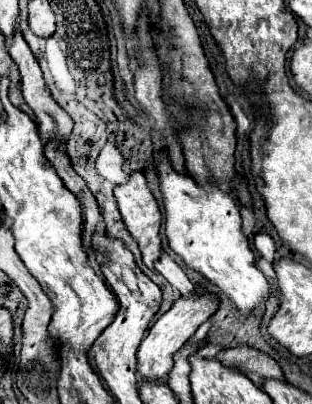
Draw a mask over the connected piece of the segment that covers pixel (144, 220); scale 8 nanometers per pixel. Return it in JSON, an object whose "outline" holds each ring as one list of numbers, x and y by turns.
{"outline":[[132,172,128,182,120,184,114,188,114,196,122,214,122,220,126,224,126,230,132,234,132,238,138,242,144,264,148,268,154,268,154,262,160,258,162,254,162,238,160,238,160,226,162,226,162,212,158,208,158,202,154,198,154,194,150,192,146,178,142,172]]}

